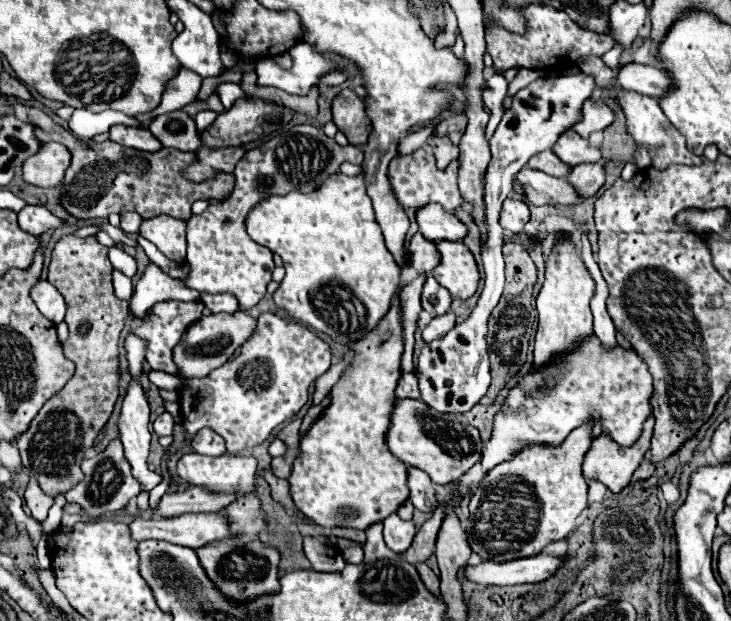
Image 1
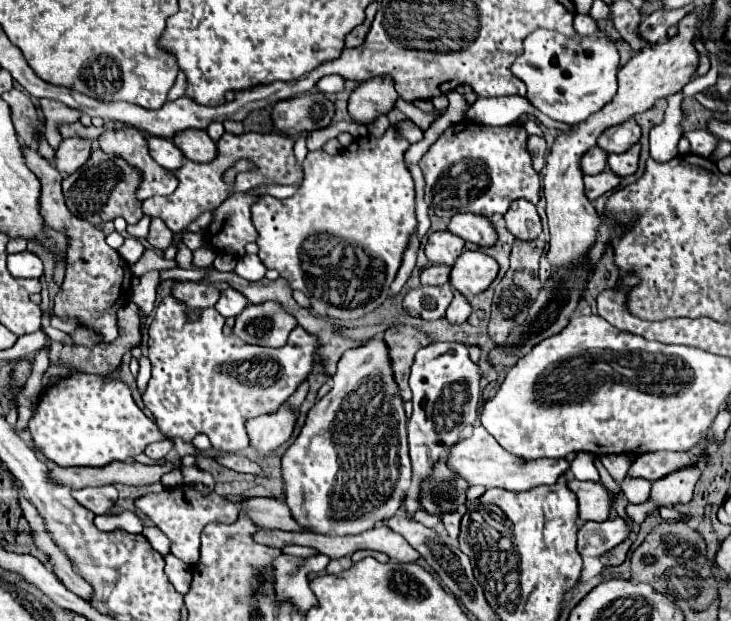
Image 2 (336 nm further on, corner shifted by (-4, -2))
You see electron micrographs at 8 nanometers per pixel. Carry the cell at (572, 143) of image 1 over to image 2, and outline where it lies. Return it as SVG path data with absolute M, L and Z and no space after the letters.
M630 118L624 124L604 130L604 134L598 138L598 146L602 150L606 150L608 154L612 154L612 152L620 154L620 152L628 150L632 144L636 144L638 140L640 140L640 126L636 124L634 118Z

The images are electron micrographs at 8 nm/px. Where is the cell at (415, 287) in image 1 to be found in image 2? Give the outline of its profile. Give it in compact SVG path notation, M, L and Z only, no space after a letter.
M432 264L426 266L422 270L422 284L430 284L430 286L440 286L440 284L448 284L450 282L450 266L444 264Z

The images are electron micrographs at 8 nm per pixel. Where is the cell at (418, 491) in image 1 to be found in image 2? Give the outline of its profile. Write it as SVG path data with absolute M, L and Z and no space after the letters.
M458 512L444 514L444 518L442 518L442 522L444 522L446 530L448 530L448 536L454 538L454 540L458 538L458 532L460 532L460 520L462 520L462 516Z

